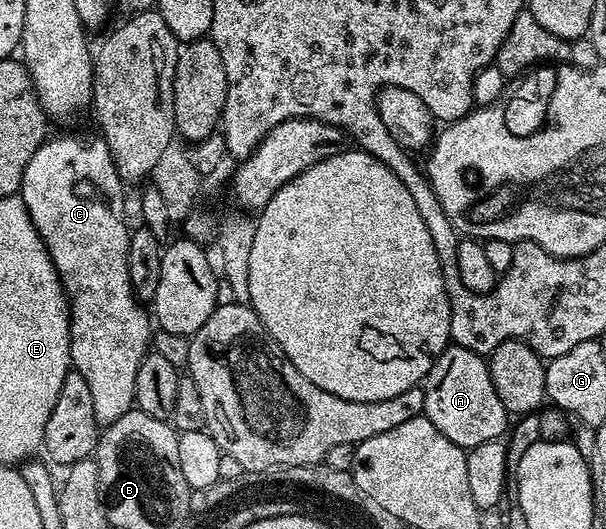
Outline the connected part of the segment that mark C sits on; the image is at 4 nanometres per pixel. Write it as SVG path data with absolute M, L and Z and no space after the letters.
M68 133L65 137L49 136L38 147L38 151L34 151L34 159L30 159L30 163L26 163L26 171L22 175L22 183L20 184L19 197L24 201L26 211L30 215L30 219L34 223L34 227L38 231L38 235L43 239L45 247L48 249L50 259L54 263L54 267L60 276L60 282L64 288L64 292L68 294L68 303L70 306L70 355L72 356L71 368L82 375L82 379L86 379L86 384L90 387L90 396L94 402L94 419L102 426L107 427L110 423L114 423L118 419L122 419L122 415L126 415L126 411L130 411L136 405L136 384L138 383L138 371L145 353L149 352L150 342L154 336L154 325L150 320L145 306L138 300L132 290L130 283L130 275L126 267L126 251L128 250L128 234L130 226L124 222L124 205L120 202L120 196L123 195L125 186L120 180L118 171L114 167L114 159L110 155L110 147L106 147L103 137L93 135L93 137L75 137L74 134Z

